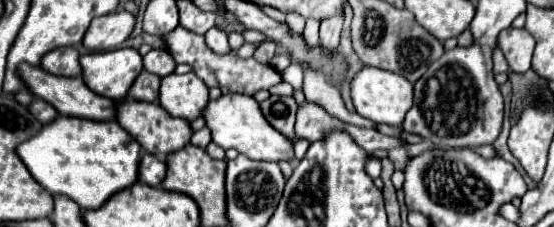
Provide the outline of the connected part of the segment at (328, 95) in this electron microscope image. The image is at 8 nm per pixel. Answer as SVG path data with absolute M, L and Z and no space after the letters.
M301 65L303 69L303 93L305 93L305 99L315 103L315 105L321 105L323 109L327 109L331 115L339 117L341 121L345 123L351 123L351 125L357 125L357 127L375 127L373 121L367 121L365 117L357 115L357 113L349 113L343 105L343 99L339 95L339 89L327 85L327 79L323 77L323 73L311 65Z

